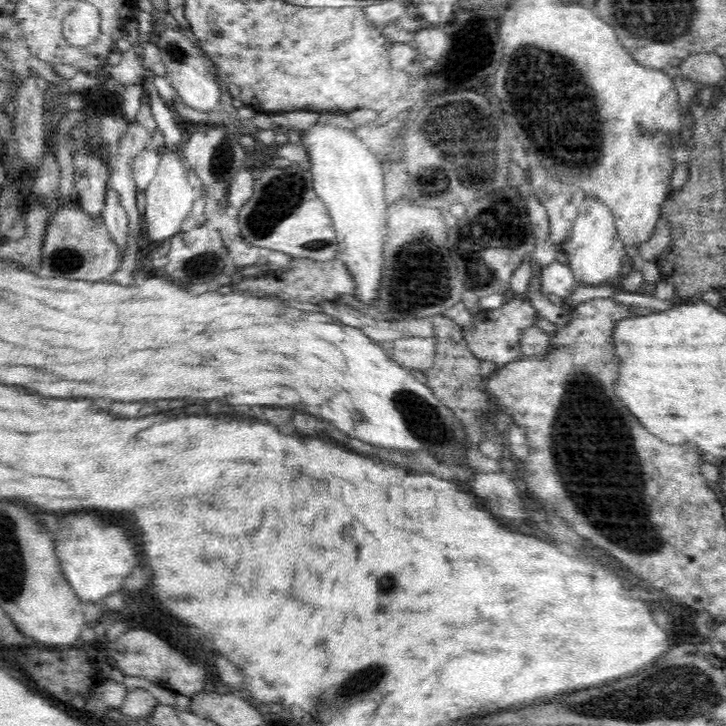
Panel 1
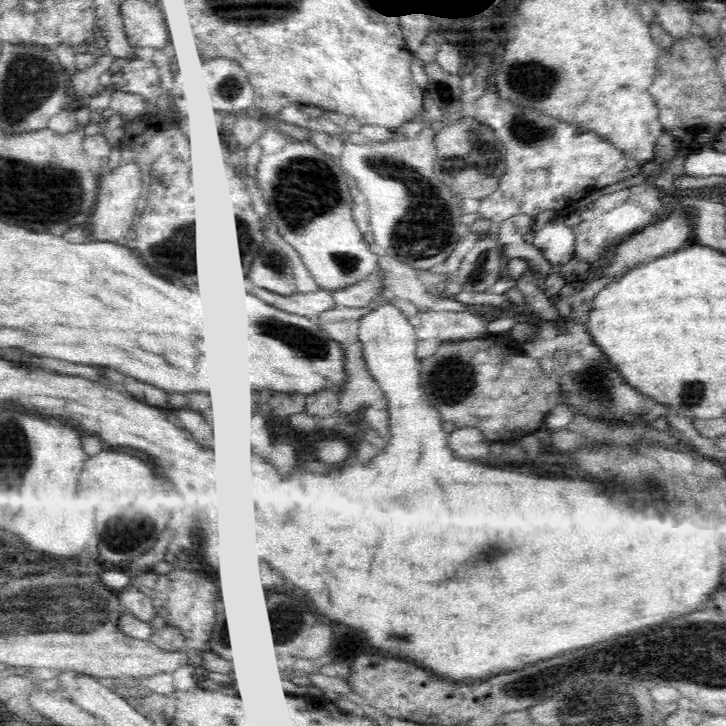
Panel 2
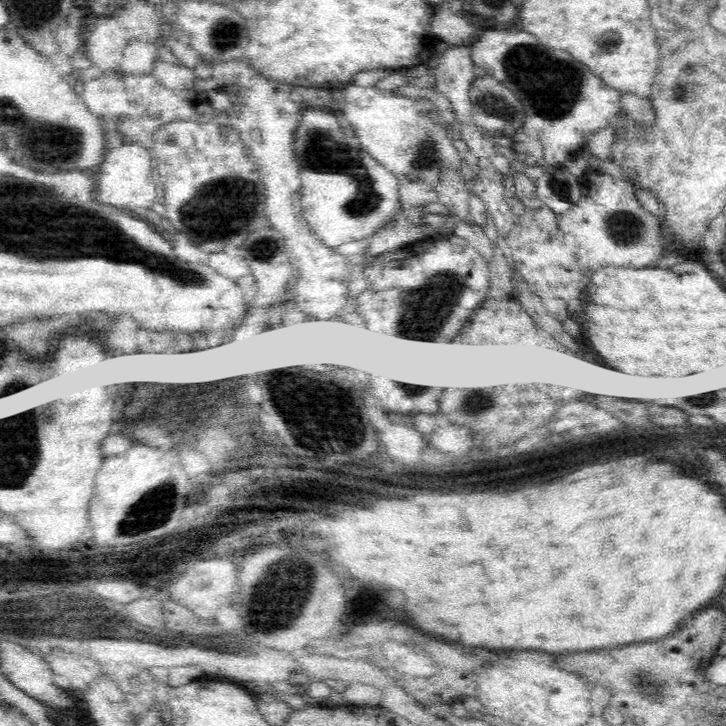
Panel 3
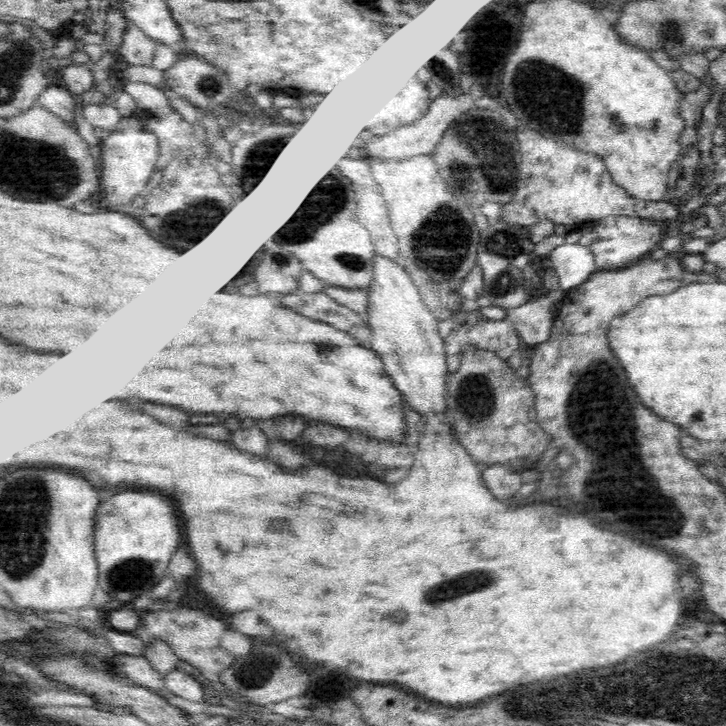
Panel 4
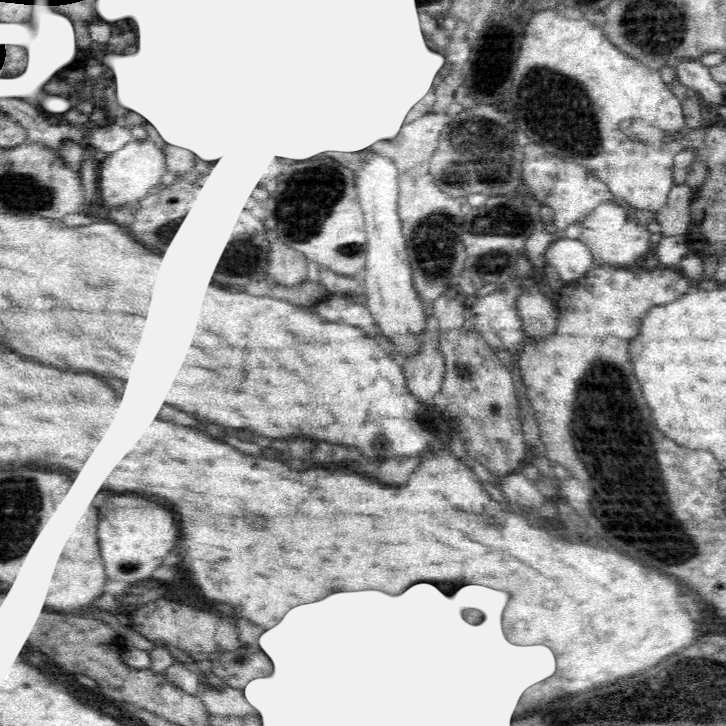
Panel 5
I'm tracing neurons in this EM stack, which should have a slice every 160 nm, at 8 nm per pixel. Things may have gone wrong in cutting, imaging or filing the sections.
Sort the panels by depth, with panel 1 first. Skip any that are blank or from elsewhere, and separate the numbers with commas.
1, 5, 4, 2, 3

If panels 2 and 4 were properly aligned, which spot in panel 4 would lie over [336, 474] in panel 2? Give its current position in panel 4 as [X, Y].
[352, 488]

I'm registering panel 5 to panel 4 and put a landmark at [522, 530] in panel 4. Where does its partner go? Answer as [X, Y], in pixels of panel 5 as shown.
[532, 532]

